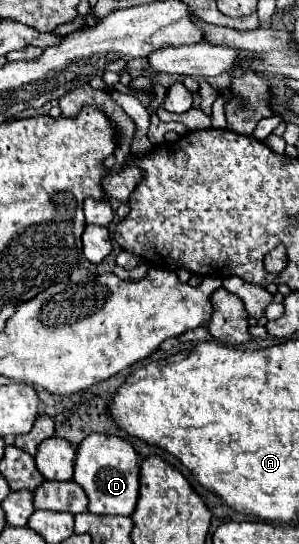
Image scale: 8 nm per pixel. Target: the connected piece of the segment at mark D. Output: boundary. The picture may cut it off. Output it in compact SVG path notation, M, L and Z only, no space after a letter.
M93 433L77 447L73 479L89 497L89 513L95 515L131 515L139 495L139 463L135 449L121 437Z

